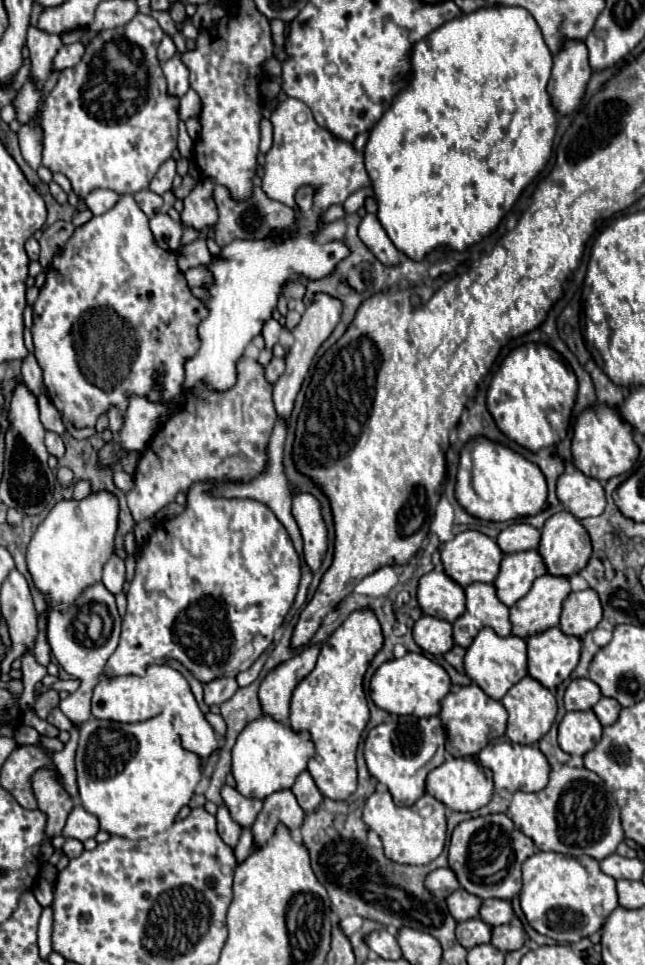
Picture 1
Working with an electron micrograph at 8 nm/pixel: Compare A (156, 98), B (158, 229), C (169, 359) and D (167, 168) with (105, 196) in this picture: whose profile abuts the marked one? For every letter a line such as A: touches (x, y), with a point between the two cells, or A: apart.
A: touches (97, 189)
B: apart
C: touches (110, 208)
D: apart

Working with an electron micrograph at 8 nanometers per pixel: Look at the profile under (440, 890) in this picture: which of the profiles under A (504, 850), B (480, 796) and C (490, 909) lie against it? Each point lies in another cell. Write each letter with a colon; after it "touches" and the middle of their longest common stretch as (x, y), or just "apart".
A: touches (455, 875)
B: apart
C: apart

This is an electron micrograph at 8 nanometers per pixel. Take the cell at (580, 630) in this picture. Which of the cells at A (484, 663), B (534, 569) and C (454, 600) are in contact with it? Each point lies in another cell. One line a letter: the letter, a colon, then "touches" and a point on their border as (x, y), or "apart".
A: apart
B: apart
C: apart

